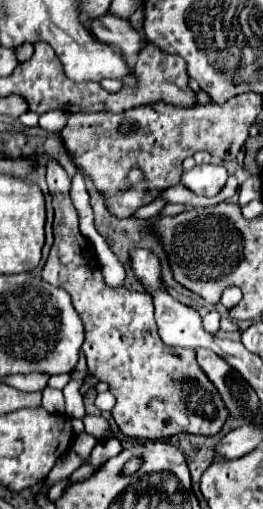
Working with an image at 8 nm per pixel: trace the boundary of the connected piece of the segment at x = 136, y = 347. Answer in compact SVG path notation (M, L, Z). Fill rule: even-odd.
M50 161L46 181L54 207L54 243L42 269L42 279L72 295L74 309L86 327L82 353L88 359L90 373L106 381L116 397L112 417L118 429L126 437L140 439L162 439L176 433L216 435L228 415L222 399L218 399L218 391L214 391L214 385L198 367L196 351L166 347L158 339L154 305L148 293L110 291L102 283L96 251L82 235L78 211L70 201L70 177L56 161Z

